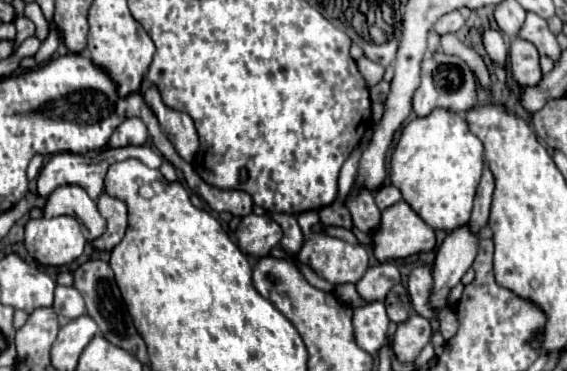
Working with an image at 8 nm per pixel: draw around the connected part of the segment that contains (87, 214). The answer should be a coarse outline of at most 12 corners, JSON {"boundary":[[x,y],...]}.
{"boundary":[[57,187],[43,217],[75,215],[95,239],[105,231],[97,203],[81,187]]}

